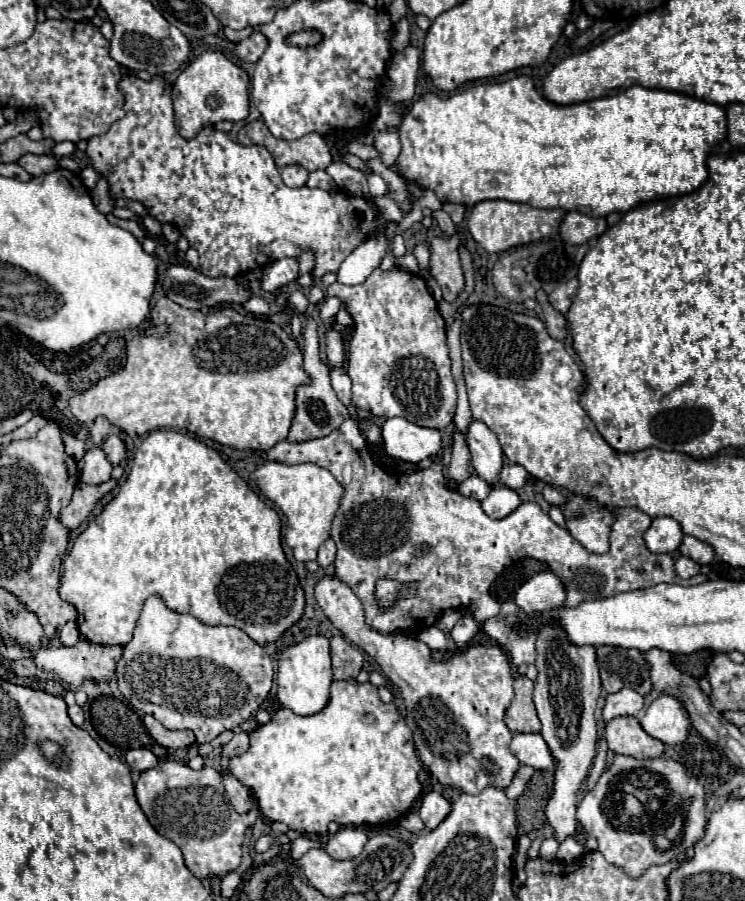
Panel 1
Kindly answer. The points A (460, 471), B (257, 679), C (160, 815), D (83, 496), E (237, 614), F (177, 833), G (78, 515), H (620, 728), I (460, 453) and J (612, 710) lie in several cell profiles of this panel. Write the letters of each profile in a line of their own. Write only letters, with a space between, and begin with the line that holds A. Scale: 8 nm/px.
A I
B
C F
D G
E
H
J

